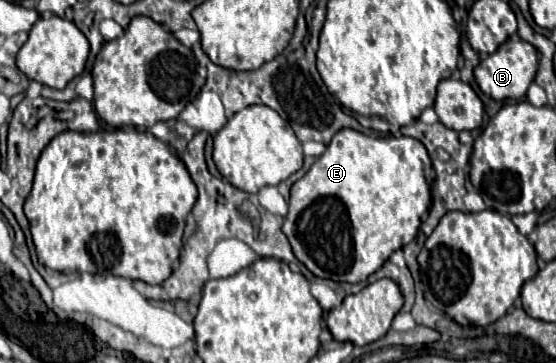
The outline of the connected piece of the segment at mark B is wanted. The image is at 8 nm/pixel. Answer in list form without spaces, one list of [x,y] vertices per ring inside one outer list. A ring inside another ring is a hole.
[[[515,36],[515,38],[509,38],[505,44],[501,44],[495,54],[489,54],[479,64],[479,68],[475,68],[475,80],[483,90],[483,94],[491,96],[493,100],[521,100],[525,98],[529,84],[535,80],[537,64],[539,64],[539,54],[535,46]]]

